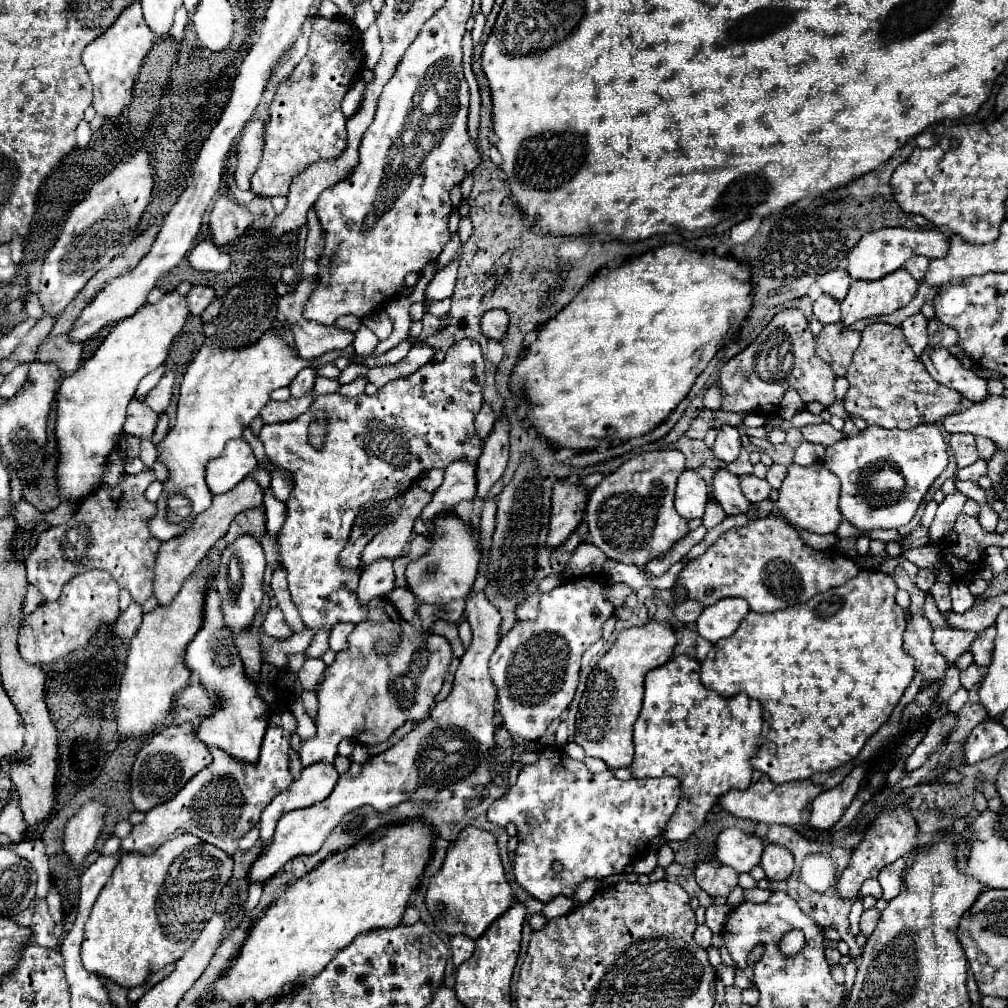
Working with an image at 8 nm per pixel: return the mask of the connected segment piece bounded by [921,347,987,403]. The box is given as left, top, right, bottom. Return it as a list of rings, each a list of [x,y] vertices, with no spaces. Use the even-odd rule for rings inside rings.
[[[925,347],[921,361],[937,383],[959,391],[963,397],[967,397],[975,403],[983,401],[987,397],[985,379],[981,379],[975,373],[971,373],[969,369],[965,369],[957,361],[957,357],[951,355],[949,351],[931,351],[931,347]]]

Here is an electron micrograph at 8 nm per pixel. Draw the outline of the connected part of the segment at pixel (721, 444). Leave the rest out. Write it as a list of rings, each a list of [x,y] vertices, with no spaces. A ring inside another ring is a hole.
[[[725,423],[717,429],[717,439],[715,439],[715,457],[721,459],[721,461],[735,461],[737,455],[739,455],[739,447],[741,447],[741,441],[739,441],[739,431],[737,427]]]

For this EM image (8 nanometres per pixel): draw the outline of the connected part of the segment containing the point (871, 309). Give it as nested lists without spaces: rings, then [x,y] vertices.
[[[905,269],[885,275],[879,281],[857,279],[851,283],[847,297],[841,301],[843,323],[851,325],[859,319],[887,315],[905,307],[917,293],[919,283]]]

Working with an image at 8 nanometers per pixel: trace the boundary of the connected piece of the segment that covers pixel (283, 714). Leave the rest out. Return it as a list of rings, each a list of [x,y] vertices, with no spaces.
[[[279,691],[277,707],[279,709],[269,719],[257,763],[239,763],[237,759],[231,759],[227,751],[209,747],[213,763],[199,771],[195,779],[191,779],[191,783],[187,783],[187,787],[183,787],[179,795],[175,795],[175,799],[169,799],[167,803],[161,803],[159,807],[147,811],[145,821],[135,825],[131,835],[121,841],[121,851],[137,851],[149,855],[163,841],[173,839],[179,833],[193,833],[201,841],[207,841],[223,849],[227,855],[233,855],[237,851],[237,841],[259,823],[261,811],[279,791],[285,791],[293,783],[293,777],[289,773],[289,741],[295,733],[297,723],[287,709],[283,691]]]

